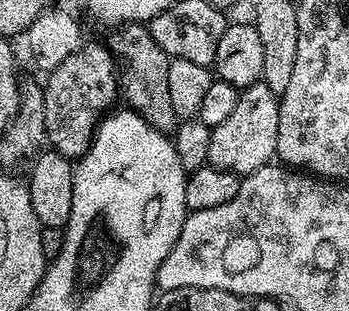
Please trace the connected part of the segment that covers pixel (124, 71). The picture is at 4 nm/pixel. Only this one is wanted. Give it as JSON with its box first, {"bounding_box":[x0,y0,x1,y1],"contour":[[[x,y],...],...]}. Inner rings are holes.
{"bounding_box":[106,24,178,135],"contour":[[[125,24],[113,29],[111,33],[112,35],[106,39],[106,45],[122,63],[118,70],[118,86],[122,91],[123,101],[125,98],[128,101],[125,103],[143,116],[146,124],[171,135],[178,125],[178,119],[174,112],[174,104],[170,101],[168,54],[162,52],[158,44],[154,44],[154,36],[150,36],[147,25]]]}

